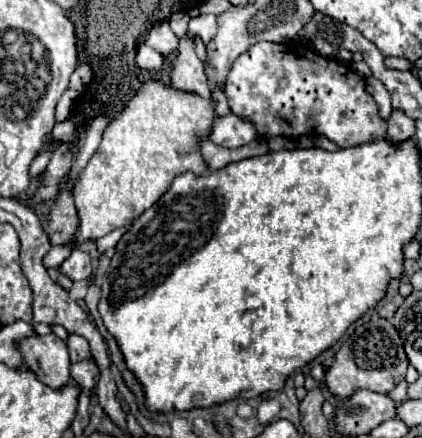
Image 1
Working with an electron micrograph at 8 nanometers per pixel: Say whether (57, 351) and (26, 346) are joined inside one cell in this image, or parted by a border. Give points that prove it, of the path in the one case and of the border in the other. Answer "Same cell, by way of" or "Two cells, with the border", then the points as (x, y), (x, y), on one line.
Same cell, by way of (51, 352), (35, 341)

